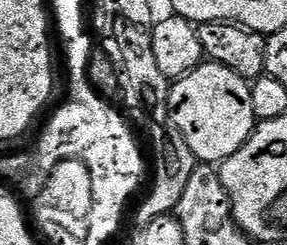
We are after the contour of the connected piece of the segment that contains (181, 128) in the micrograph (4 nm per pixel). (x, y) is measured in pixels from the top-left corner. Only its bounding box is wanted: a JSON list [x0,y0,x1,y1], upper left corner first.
[167,61,258,165]

